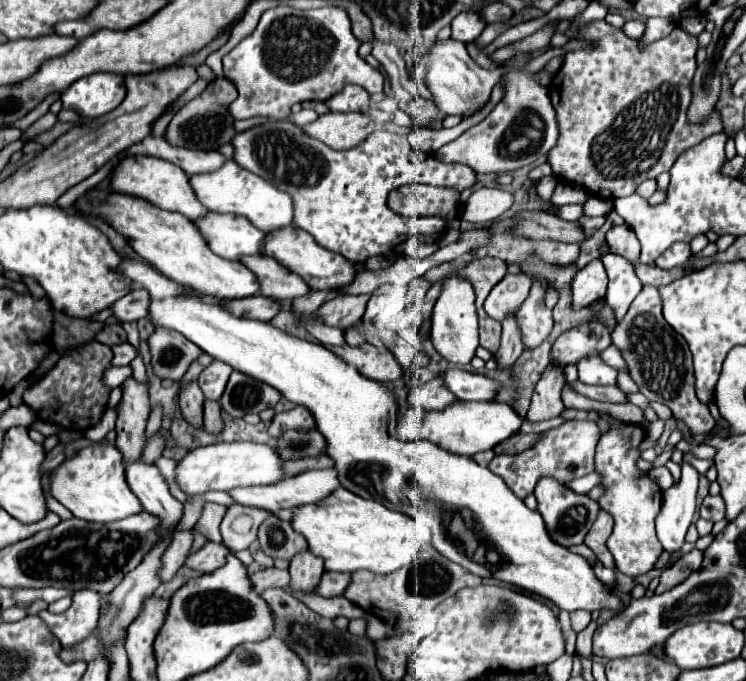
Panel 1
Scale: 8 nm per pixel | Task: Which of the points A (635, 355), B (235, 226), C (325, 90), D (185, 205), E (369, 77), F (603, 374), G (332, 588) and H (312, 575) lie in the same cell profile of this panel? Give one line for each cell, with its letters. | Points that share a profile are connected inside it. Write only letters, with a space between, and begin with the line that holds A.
A
B
C E
D
F
G
H

